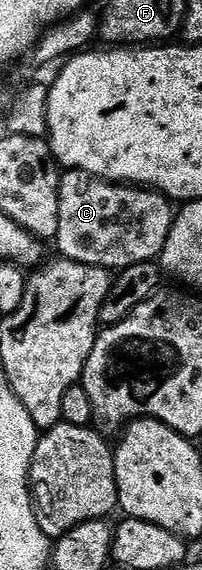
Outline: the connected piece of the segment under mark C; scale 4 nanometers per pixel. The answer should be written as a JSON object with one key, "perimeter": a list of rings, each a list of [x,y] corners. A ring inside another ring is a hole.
{"perimeter":[[[67,169],[59,180],[59,224],[54,242],[59,243],[58,254],[64,259],[122,269],[158,260],[175,217],[172,200],[159,191],[109,183],[89,177],[85,171]]]}

